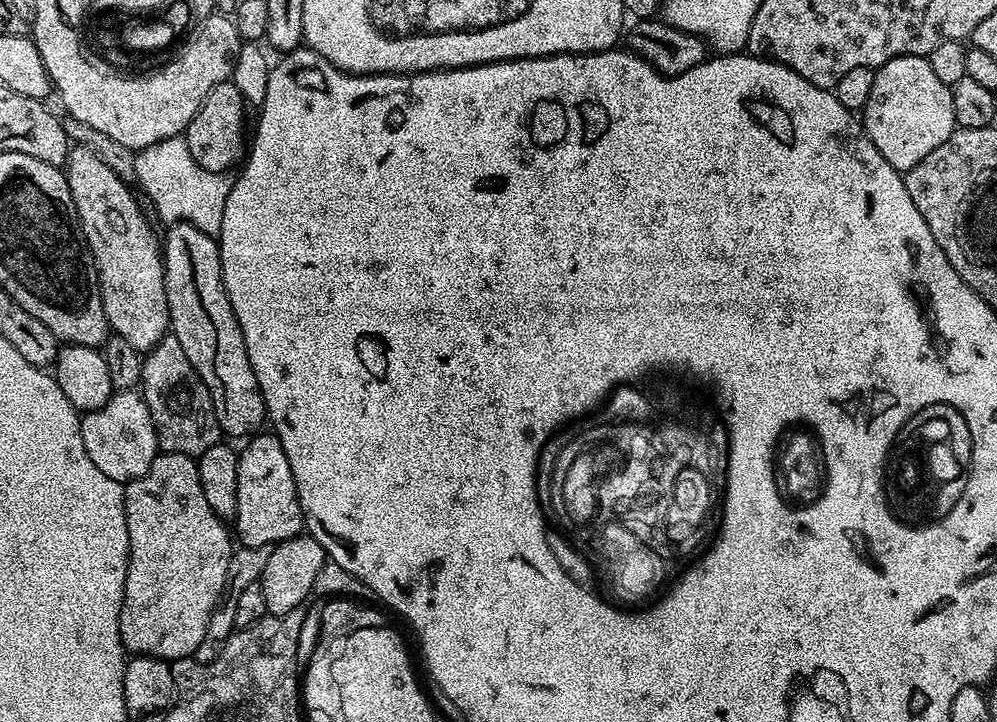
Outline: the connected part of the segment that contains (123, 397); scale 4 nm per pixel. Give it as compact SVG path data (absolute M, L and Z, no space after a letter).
M132 390L117 391L113 393L106 406L100 407L92 414L92 420L92 457L98 470L123 484L144 477L160 451L156 428L143 397Z

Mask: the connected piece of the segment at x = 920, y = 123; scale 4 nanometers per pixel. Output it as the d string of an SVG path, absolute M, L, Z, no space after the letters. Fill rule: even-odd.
M899 56L896 64L896 161L901 166L916 164L916 144L928 144L938 150L946 138L956 131L952 90L930 70L930 62L922 56Z

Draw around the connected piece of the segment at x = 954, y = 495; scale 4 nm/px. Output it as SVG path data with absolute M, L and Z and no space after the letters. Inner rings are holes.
M920 408L904 416L904 424L892 432L892 440L888 440L888 448L884 448L884 460L880 460L880 500L884 500L884 512L888 512L892 524L900 524L900 528L908 528L908 532L940 528L940 524L960 508L960 500L964 500L964 492L968 492L968 484L972 484L972 468L976 468L976 454L972 462L962 464L942 442L940 434L928 428L924 420L918 420L918 410Z

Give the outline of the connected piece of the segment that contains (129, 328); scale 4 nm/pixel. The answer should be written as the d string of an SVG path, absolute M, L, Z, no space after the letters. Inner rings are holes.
M72 146L68 150L66 165L68 189L74 198L76 213L80 219L80 228L84 231L84 241L92 251L96 263L96 273L100 276L100 293L106 310L108 327L115 335L126 338L134 350L147 354L158 341L169 335L168 299L164 289L164 257L162 244L152 233L140 204L136 201L137 193L131 192L129 185L114 170L106 166L93 149L83 146Z

